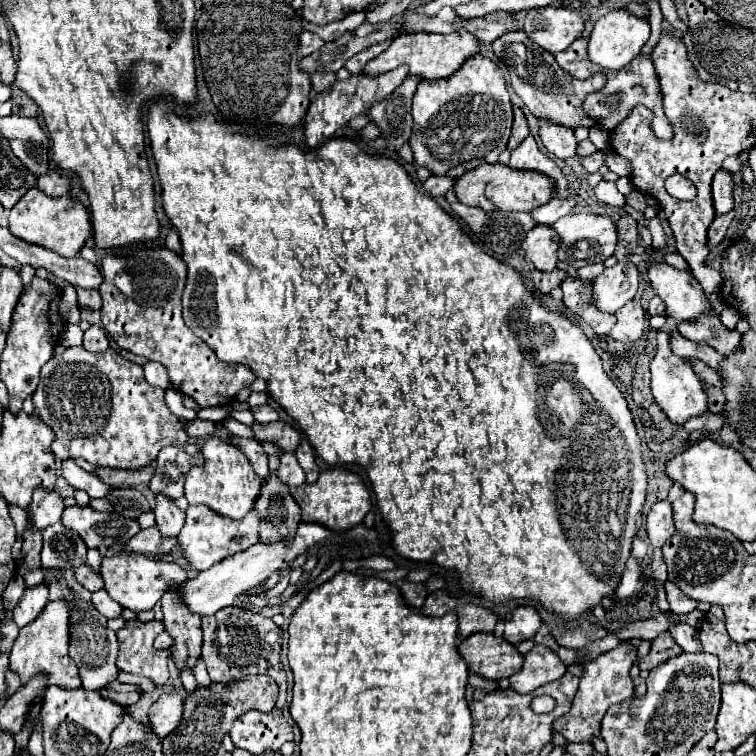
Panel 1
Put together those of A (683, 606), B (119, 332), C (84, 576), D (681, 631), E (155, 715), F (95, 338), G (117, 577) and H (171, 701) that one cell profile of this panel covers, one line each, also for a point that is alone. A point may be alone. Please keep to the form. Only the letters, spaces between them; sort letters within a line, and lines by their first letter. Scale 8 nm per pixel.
A
B
C
D
E H
F
G

